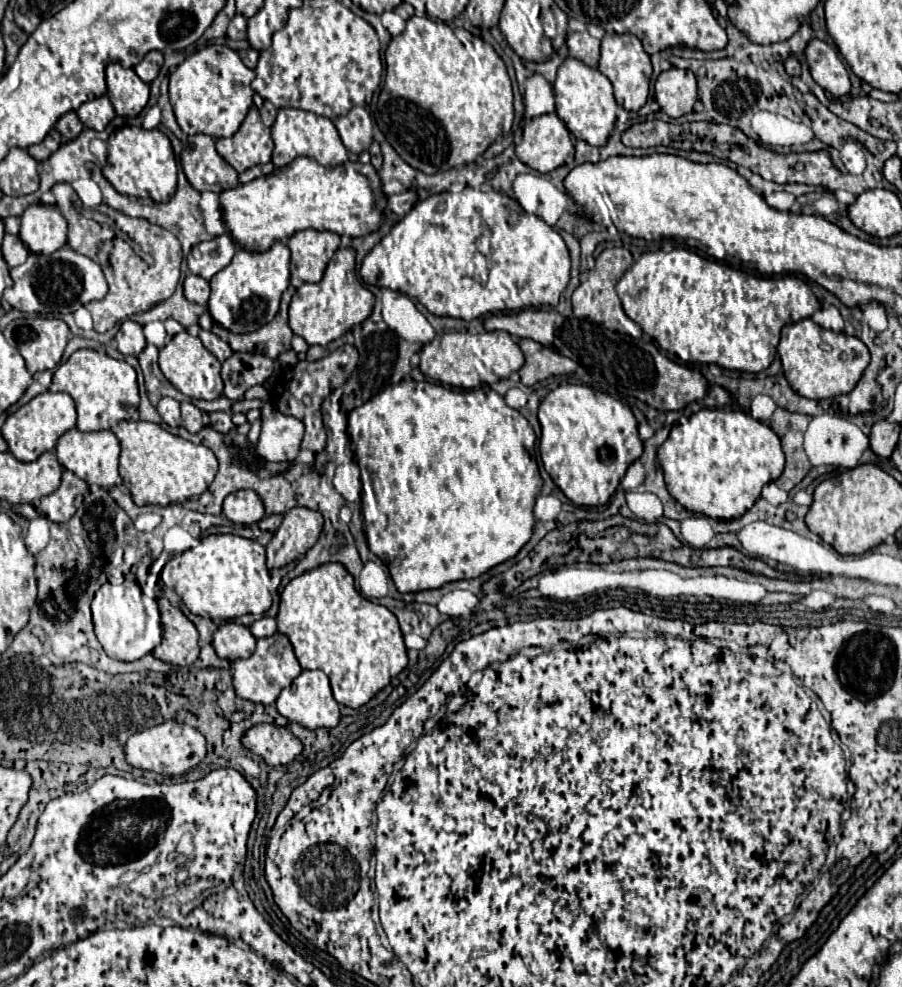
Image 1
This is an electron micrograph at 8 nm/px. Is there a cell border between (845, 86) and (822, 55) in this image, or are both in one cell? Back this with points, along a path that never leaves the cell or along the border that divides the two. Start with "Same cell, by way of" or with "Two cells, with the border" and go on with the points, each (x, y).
Same cell, by way of (833, 82)

